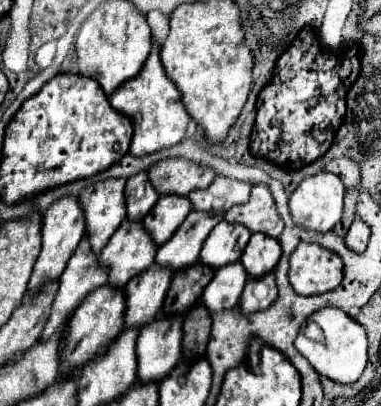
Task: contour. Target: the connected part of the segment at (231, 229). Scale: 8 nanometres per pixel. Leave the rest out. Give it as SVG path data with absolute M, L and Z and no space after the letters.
M220 221L204 241L198 263L208 265L210 269L222 269L224 265L232 265L240 261L240 255L248 245L248 239L250 231L246 227Z

